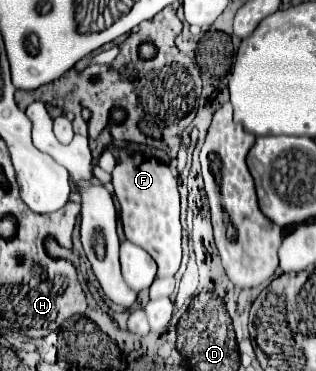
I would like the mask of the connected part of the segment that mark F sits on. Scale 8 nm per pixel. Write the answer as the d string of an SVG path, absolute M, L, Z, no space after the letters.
M120 147L118 163L112 171L112 185L120 207L120 219L126 239L140 245L158 265L156 277L176 275L182 259L182 227L180 227L180 193L176 177L166 163L144 153Z

